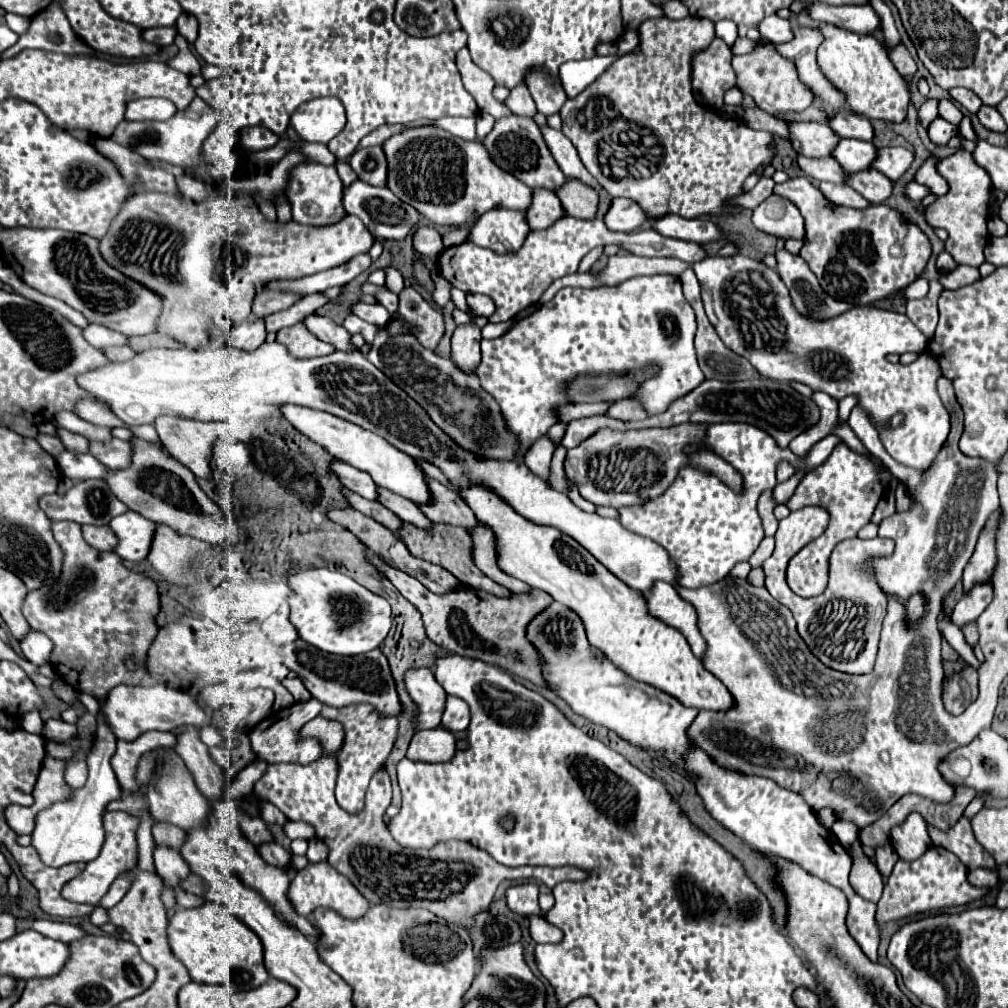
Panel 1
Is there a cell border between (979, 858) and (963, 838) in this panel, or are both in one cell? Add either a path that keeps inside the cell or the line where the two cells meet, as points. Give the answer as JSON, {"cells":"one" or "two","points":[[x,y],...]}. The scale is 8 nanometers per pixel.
{"cells":"one","points":[[975,850]]}

